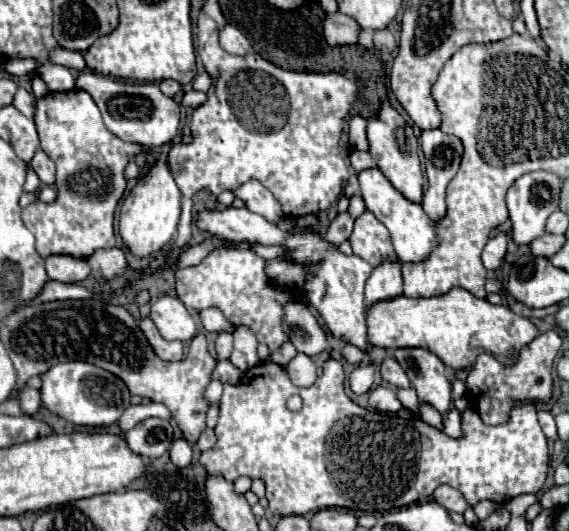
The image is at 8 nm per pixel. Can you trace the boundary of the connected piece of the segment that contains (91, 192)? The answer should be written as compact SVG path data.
M72 89L66 93L48 93L36 103L36 127L40 137L40 147L46 155L56 163L56 191L58 197L52 203L34 201L26 209L22 209L24 225L36 237L36 251L40 257L50 255L70 255L76 259L88 259L96 249L114 247L114 209L124 195L126 179L124 169L128 165L130 153L142 153L142 145L122 141L114 133L110 133L100 117L100 111L90 97L90 93L82 89Z

